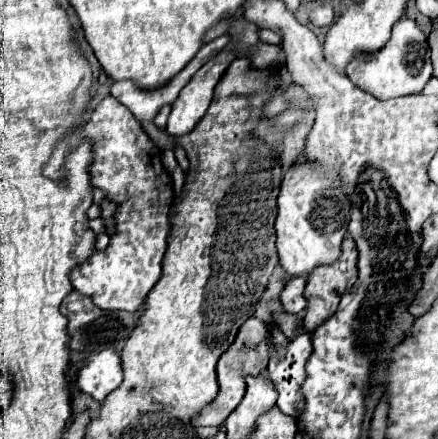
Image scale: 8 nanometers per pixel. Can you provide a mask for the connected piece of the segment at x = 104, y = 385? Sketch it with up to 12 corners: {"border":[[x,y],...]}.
{"border":[[113,349],[87,353],[77,387],[103,401],[121,385]]}

